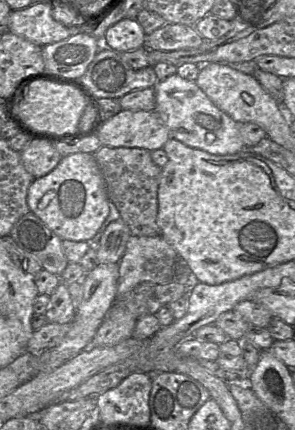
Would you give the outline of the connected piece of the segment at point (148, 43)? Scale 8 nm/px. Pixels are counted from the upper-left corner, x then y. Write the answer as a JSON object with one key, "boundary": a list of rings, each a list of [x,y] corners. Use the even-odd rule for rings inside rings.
{"boundary":[[[167,23],[149,35],[145,35],[144,46],[148,50],[175,51],[197,48],[203,37],[195,26]]]}

